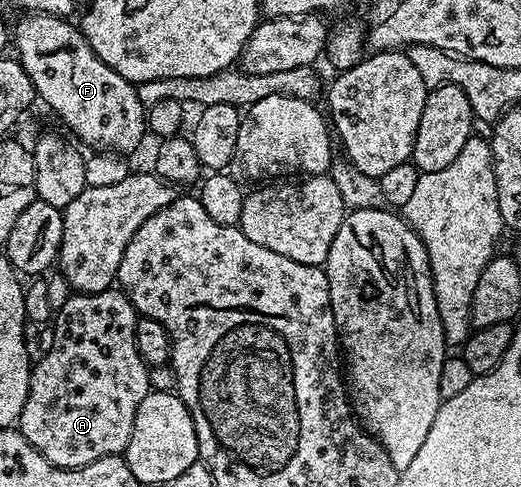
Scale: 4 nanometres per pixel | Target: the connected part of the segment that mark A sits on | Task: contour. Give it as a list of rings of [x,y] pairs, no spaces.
[[[112,287],[101,292],[72,294],[71,298],[66,300],[59,310],[56,310],[54,316],[55,325],[51,345],[40,361],[38,358],[38,361],[32,366],[29,395],[26,397],[25,407],[22,408],[17,422],[19,432],[25,435],[25,439],[37,452],[45,455],[45,459],[49,459],[49,463],[62,469],[85,467],[89,463],[97,463],[97,459],[102,457],[118,457],[126,454],[129,435],[133,433],[133,419],[136,415],[136,409],[145,395],[151,391],[151,385],[149,385],[150,368],[141,359],[140,352],[137,351],[136,347],[135,325],[139,315],[135,312],[135,308],[126,294],[122,290]]]

